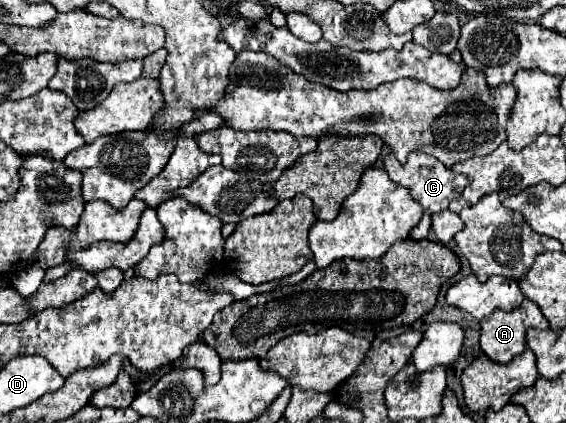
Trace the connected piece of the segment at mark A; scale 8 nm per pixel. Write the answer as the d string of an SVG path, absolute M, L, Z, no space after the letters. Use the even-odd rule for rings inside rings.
M525 299L521 303L521 307L511 311L511 313L505 313L505 311L497 309L481 323L481 349L495 363L509 363L511 359L519 357L525 351L525 333L531 327L535 327L535 329L549 329L549 323L547 323L547 319L541 313L537 303Z

